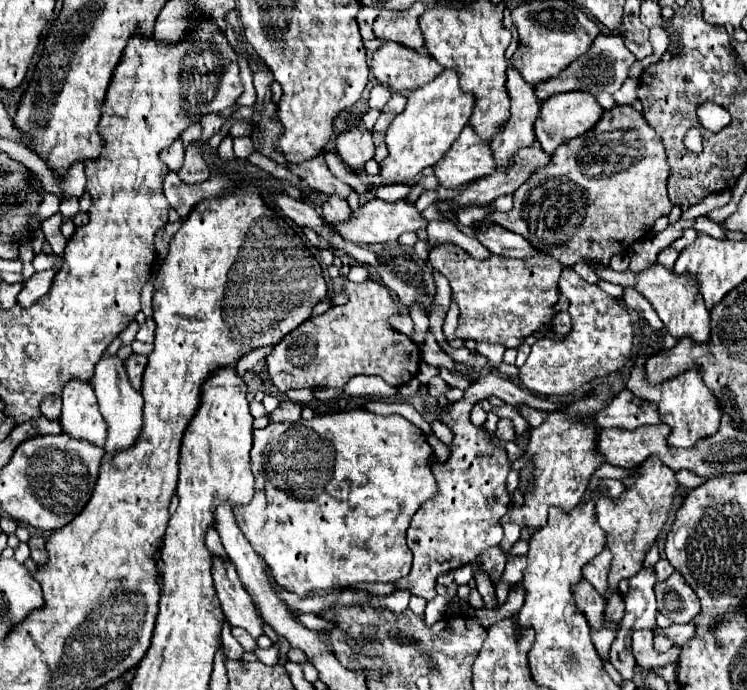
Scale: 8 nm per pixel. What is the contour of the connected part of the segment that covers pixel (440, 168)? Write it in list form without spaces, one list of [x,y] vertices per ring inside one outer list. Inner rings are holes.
[[[468,124],[458,136],[456,144],[436,164],[434,176],[446,188],[458,188],[474,178],[488,176],[496,170],[496,158],[490,142],[482,140],[476,130]]]

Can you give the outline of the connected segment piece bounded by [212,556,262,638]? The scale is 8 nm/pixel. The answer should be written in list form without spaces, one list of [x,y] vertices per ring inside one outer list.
[[[212,556],[212,578],[228,622],[232,626],[246,628],[254,638],[258,638],[262,634],[262,624],[256,616],[256,608],[252,604],[250,594],[244,592],[244,584],[232,560]]]

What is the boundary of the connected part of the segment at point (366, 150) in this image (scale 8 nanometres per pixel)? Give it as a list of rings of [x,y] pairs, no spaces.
[[[354,126],[338,136],[336,150],[338,150],[338,156],[350,166],[350,170],[362,172],[364,164],[374,158],[372,134],[362,126]]]

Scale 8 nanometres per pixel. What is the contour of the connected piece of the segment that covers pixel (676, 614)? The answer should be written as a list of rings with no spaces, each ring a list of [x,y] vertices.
[[[674,572],[668,580],[656,582],[654,594],[658,600],[658,612],[672,622],[690,622],[700,612],[698,596],[680,572]]]

